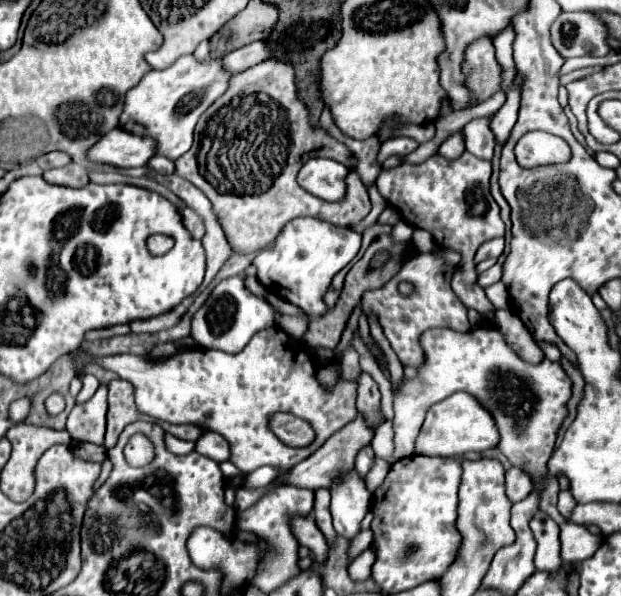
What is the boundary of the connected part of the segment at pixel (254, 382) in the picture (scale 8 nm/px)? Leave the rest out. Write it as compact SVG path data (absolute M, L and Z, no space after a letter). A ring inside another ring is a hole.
M276 324L256 332L234 360L228 360L226 352L206 348L190 348L166 360L146 360L144 356L132 354L100 358L82 348L72 350L70 354L78 376L82 374L82 366L94 362L132 382L140 412L170 424L202 424L204 428L222 434L232 448L230 462L240 470L274 466L280 476L284 476L298 462L314 454L334 432L358 416L358 384L338 378L330 390L324 388L316 378L318 364L314 362L314 356L310 356L310 350L298 346L298 340ZM274 412L290 412L310 422L316 430L316 442L308 448L288 448L270 430L268 418Z

